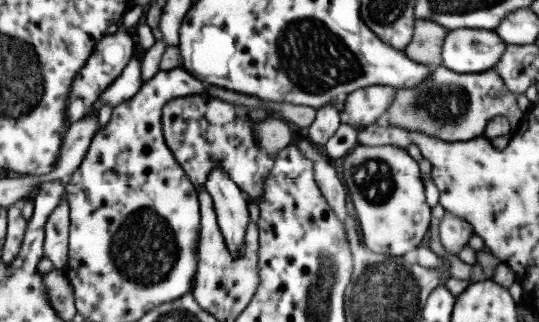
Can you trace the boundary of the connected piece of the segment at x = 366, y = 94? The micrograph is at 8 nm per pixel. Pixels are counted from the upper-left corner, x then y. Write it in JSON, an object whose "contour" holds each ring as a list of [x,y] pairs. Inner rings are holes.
{"contour":[[[384,85],[356,89],[345,96],[340,121],[342,124],[363,127],[375,123],[380,116],[385,115],[394,96],[394,88]]]}

